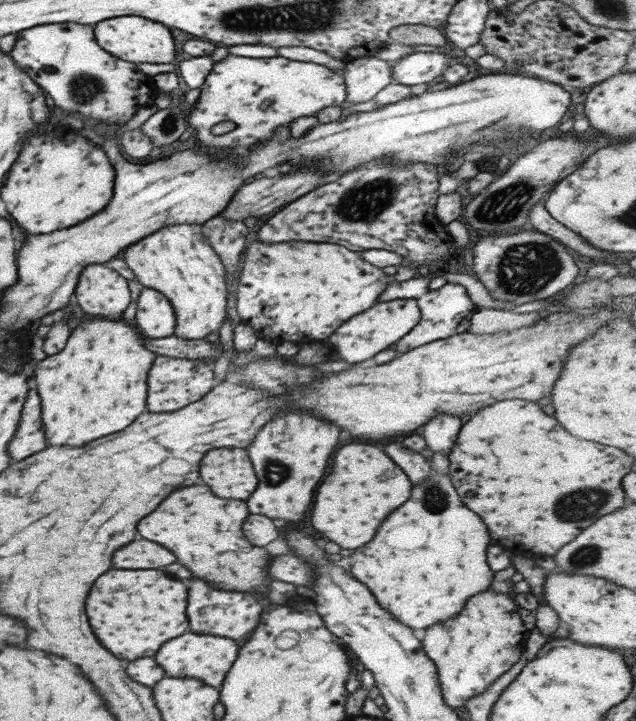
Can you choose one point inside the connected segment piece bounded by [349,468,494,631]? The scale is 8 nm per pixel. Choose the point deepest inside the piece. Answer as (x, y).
(428, 558)

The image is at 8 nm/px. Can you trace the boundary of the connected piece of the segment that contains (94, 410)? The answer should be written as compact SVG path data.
M121 315L93 317L79 322L68 338L61 352L47 356L45 360L34 361L37 364L31 363L29 367L33 371L32 385L41 402L41 424L45 424L43 436L47 446L79 448L91 440L123 430L145 410L145 378L155 355L141 346L143 337L138 334L134 320L125 320Z

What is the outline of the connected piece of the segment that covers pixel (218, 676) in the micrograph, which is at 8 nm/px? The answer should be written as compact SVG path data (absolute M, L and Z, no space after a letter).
M183 634L175 640L167 640L167 644L163 644L157 654L155 654L155 662L163 668L167 678L195 678L201 680L203 684L216 688L219 691L221 682L227 670L231 668L231 662L237 656L239 643L229 638L215 636L197 636L197 634Z

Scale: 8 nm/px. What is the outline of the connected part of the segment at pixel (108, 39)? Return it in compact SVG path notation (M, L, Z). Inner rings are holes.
M117 16L111 20L101 20L93 25L93 34L95 42L103 50L138 67L143 63L165 64L171 62L175 56L175 44L169 28L141 16Z

